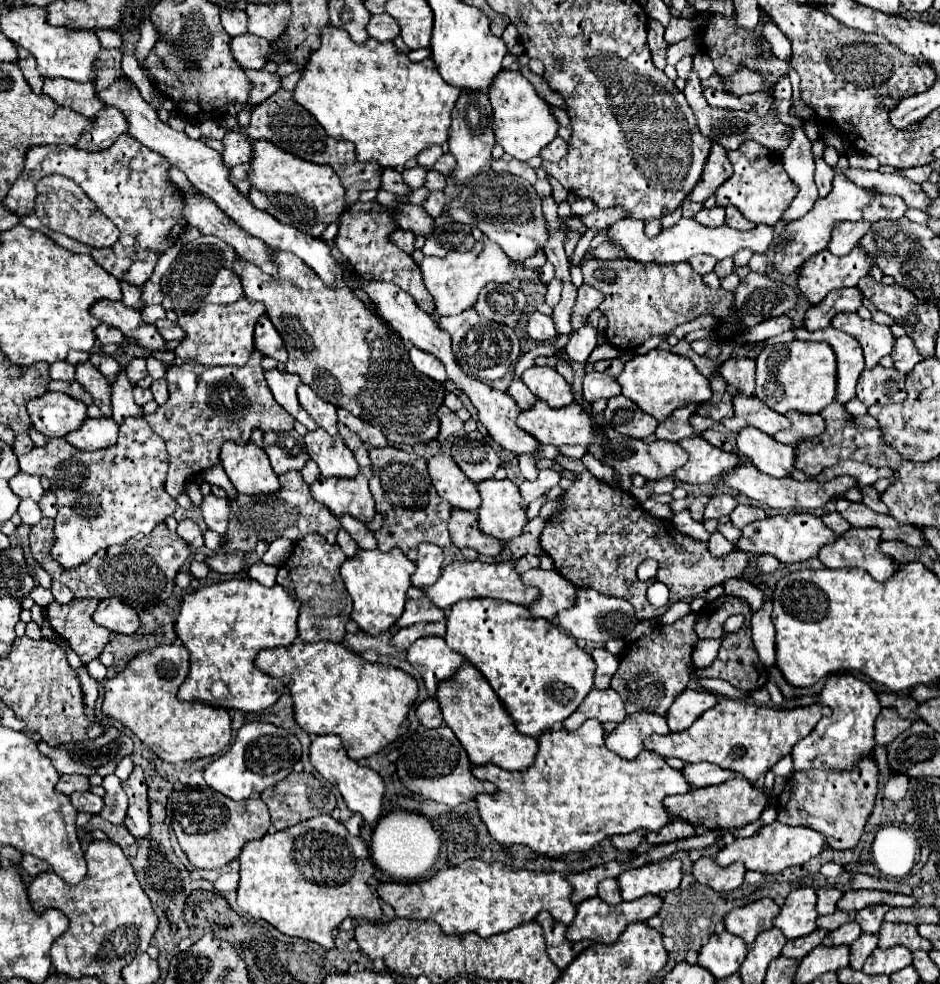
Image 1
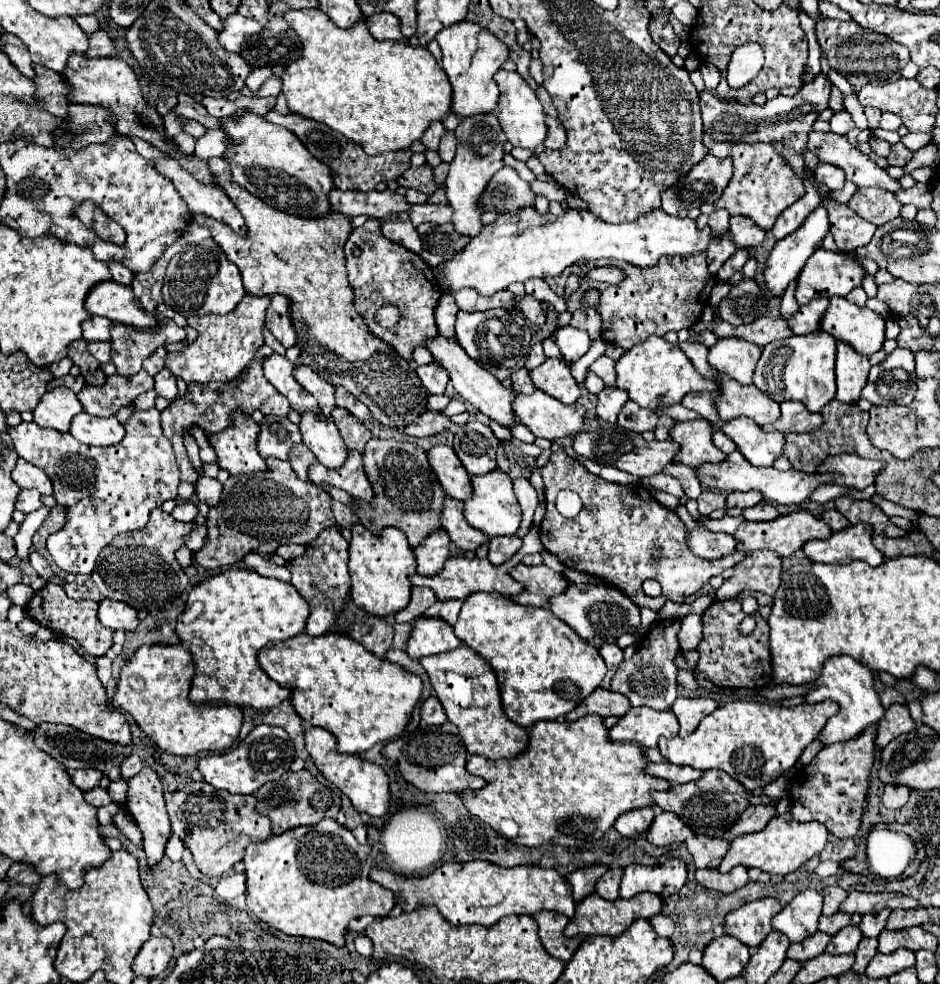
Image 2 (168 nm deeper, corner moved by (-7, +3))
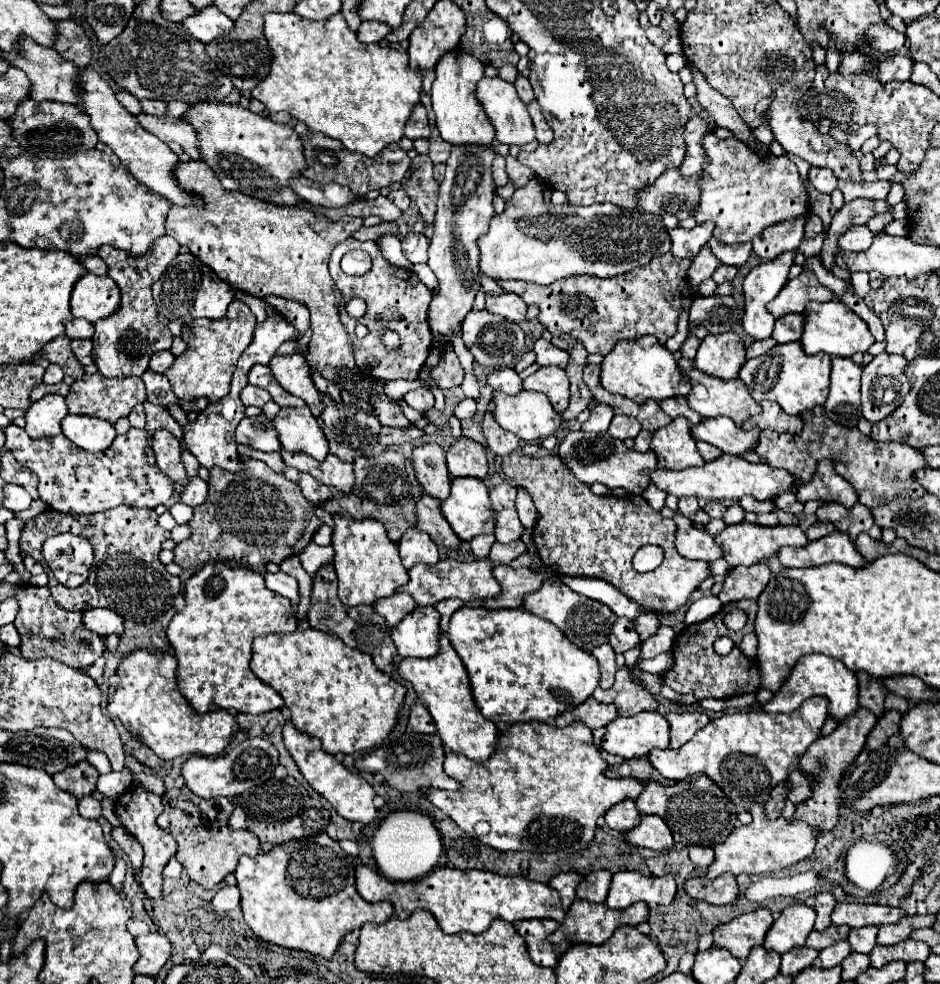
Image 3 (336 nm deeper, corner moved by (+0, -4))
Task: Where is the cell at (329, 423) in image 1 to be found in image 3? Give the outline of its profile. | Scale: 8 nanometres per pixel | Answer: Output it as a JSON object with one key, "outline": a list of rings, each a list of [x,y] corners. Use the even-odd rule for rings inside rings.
{"outline":[[[288,354],[288,356],[274,356],[270,360],[270,370],[274,378],[280,382],[284,390],[302,398],[314,416],[322,412],[322,400],[310,376],[310,366],[302,354]]]}

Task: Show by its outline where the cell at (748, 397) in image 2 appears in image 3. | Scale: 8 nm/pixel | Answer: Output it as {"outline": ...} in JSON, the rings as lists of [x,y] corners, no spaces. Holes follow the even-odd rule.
{"outline":[[[696,368],[682,372],[692,382],[692,390],[686,396],[686,402],[704,418],[728,416],[738,426],[742,426],[746,418],[760,414],[760,404],[750,396],[748,388],[744,386],[744,382],[740,382],[740,378],[720,380],[702,374]]]}

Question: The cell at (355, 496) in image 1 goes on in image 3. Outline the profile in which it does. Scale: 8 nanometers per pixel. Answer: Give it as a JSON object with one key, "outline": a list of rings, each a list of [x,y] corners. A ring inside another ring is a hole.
{"outline":[[[282,448],[282,460],[288,466],[294,466],[300,472],[312,474],[316,480],[328,486],[336,486],[344,494],[348,494],[354,486],[354,472],[352,464],[340,460],[334,454],[328,454],[324,462],[316,462],[314,458],[308,458],[308,454],[290,454],[290,450]]]}

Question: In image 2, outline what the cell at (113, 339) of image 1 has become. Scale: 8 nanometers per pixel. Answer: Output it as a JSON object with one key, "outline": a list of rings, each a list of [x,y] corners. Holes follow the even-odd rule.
{"outline":[[[91,317],[87,319],[81,327],[83,327],[83,339],[87,343],[95,343],[95,341],[109,341],[111,339],[111,327],[115,323],[111,323],[111,319],[103,319],[103,317]]]}

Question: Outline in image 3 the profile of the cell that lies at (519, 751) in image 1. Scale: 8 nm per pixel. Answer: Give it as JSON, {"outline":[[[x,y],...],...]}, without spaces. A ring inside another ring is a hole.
{"outline":[[[444,634],[440,636],[440,650],[436,656],[432,656],[428,660],[402,658],[398,664],[398,674],[400,674],[400,678],[404,678],[406,682],[410,682],[414,686],[416,696],[428,708],[428,712],[434,718],[434,724],[438,728],[438,736],[446,750],[464,754],[466,758],[470,758],[474,762],[486,762],[492,756],[492,752],[496,750],[498,730],[496,730],[494,722],[486,720],[480,714],[478,706],[474,704],[466,668]]]}

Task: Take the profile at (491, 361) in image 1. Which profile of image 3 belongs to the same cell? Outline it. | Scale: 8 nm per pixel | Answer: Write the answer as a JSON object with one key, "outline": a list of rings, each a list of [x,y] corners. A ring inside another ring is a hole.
{"outline":[[[472,310],[464,324],[462,324],[462,340],[466,348],[472,352],[474,360],[482,366],[492,366],[492,368],[504,368],[504,366],[514,366],[524,352],[524,332],[522,328],[508,320],[500,318],[488,310]]]}

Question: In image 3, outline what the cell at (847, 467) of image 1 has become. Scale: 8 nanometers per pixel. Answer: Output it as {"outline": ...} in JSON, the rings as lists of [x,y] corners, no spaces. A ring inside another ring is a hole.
{"outline":[[[824,460],[824,462],[818,462],[818,470],[812,482],[796,490],[796,498],[802,504],[808,500],[820,500],[820,502],[838,502],[850,508],[856,504],[858,494],[850,482],[844,482],[844,478],[836,474],[834,464]]]}

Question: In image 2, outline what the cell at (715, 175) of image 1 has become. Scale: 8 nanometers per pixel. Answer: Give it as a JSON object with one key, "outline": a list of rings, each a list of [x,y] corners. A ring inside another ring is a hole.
{"outline":[[[707,155],[699,165],[695,165],[679,183],[679,187],[671,187],[663,191],[661,209],[667,215],[677,215],[681,209],[701,207],[703,203],[715,203],[733,175],[731,157],[719,159],[715,155]]]}

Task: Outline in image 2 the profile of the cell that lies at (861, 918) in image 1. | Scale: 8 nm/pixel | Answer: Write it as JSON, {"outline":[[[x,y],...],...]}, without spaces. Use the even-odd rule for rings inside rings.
{"outline":[[[881,909],[879,913],[867,913],[867,915],[863,915],[861,925],[859,925],[859,929],[863,931],[863,935],[865,935],[865,937],[877,937],[877,935],[883,931],[889,913],[891,913],[891,911]]]}

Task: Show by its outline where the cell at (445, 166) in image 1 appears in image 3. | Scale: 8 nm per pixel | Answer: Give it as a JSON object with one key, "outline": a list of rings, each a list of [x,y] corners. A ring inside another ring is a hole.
{"outline":[[[432,126],[432,134],[430,134],[430,152],[428,152],[430,160],[432,160],[434,164],[446,162],[448,156],[450,156],[450,148],[452,148],[452,146],[440,138],[440,132],[436,130],[436,126]]]}

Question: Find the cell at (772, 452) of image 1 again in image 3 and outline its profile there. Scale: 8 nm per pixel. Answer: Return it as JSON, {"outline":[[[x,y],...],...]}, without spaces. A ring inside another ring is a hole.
{"outline":[[[720,416],[720,418],[704,418],[704,422],[690,428],[690,434],[692,434],[692,438],[704,440],[704,442],[720,448],[726,454],[738,456],[756,446],[760,428],[754,426],[750,430],[742,430],[730,418]]]}

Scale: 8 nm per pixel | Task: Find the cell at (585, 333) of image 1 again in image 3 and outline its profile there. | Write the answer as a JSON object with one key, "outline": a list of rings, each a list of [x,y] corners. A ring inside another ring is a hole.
{"outline":[[[538,338],[534,342],[534,352],[536,352],[536,362],[540,366],[560,366],[560,368],[566,368],[566,364],[568,364],[568,352],[552,346],[544,338]]]}

